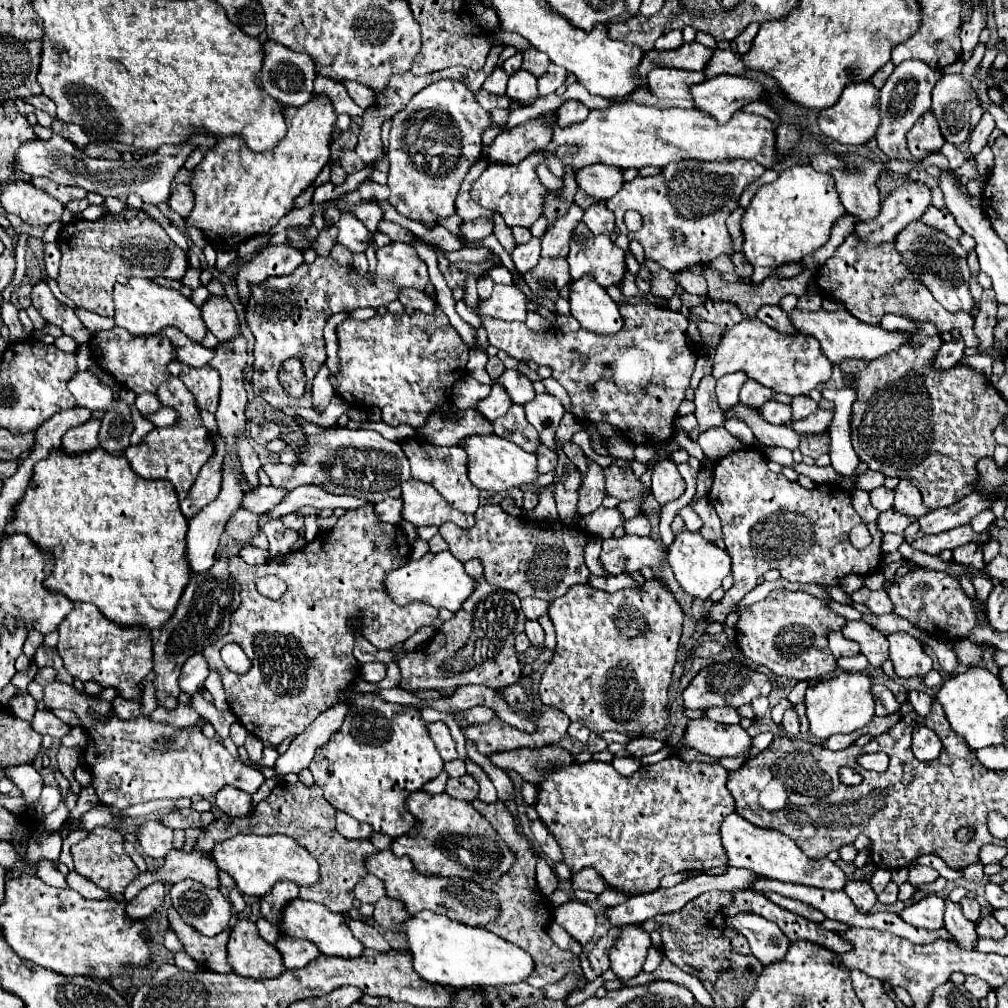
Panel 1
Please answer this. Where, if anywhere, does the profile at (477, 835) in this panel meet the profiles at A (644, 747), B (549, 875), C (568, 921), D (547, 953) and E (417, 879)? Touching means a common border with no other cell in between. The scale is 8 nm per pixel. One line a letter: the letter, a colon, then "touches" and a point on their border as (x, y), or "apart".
A: apart
B: apart
C: apart
D: touches (502, 841)
E: touches (423, 873)

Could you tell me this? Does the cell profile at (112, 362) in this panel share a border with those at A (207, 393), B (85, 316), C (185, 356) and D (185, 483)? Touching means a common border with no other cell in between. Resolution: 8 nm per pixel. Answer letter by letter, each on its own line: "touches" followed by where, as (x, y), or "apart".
A: touches (168, 369)
B: touches (104, 331)
C: touches (170, 343)
D: touches (162, 382)

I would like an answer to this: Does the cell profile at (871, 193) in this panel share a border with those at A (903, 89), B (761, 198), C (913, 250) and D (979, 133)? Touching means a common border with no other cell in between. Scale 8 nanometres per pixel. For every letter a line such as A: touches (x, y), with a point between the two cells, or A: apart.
A: touches (906, 161)
B: touches (836, 192)
C: apart
D: apart

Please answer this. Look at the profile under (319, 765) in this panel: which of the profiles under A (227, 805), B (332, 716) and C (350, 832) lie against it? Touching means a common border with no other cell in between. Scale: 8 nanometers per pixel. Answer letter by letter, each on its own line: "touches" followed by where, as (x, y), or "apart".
A: apart
B: touches (330, 737)
C: touches (357, 819)

